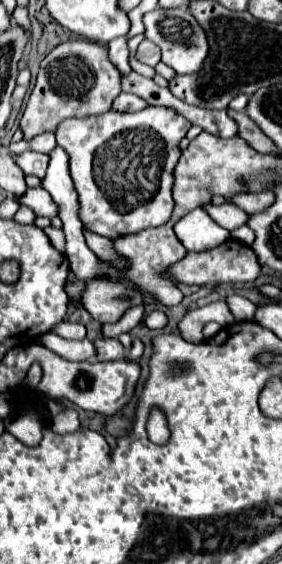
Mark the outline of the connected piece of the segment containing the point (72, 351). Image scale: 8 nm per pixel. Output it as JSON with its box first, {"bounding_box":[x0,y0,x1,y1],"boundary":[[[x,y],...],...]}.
{"bounding_box":[45,332,95,362],"boundary":[[[53,332],[45,335],[48,336],[48,349],[64,359],[81,362],[93,359],[93,355],[95,355],[95,347],[87,338],[79,341],[69,341],[55,335]]]}

